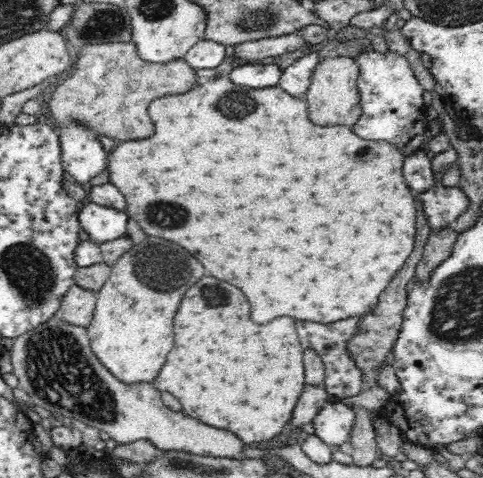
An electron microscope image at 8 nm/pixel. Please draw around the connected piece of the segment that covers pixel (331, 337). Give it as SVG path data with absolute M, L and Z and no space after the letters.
M346 318L346 320L334 322L334 324L296 322L296 330L298 330L298 338L300 338L302 346L314 348L322 358L325 367L325 380L322 386L333 399L341 400L357 396L365 388L362 371L356 367L356 363L352 361L352 357L346 351L346 343L357 333L358 325L358 318Z

